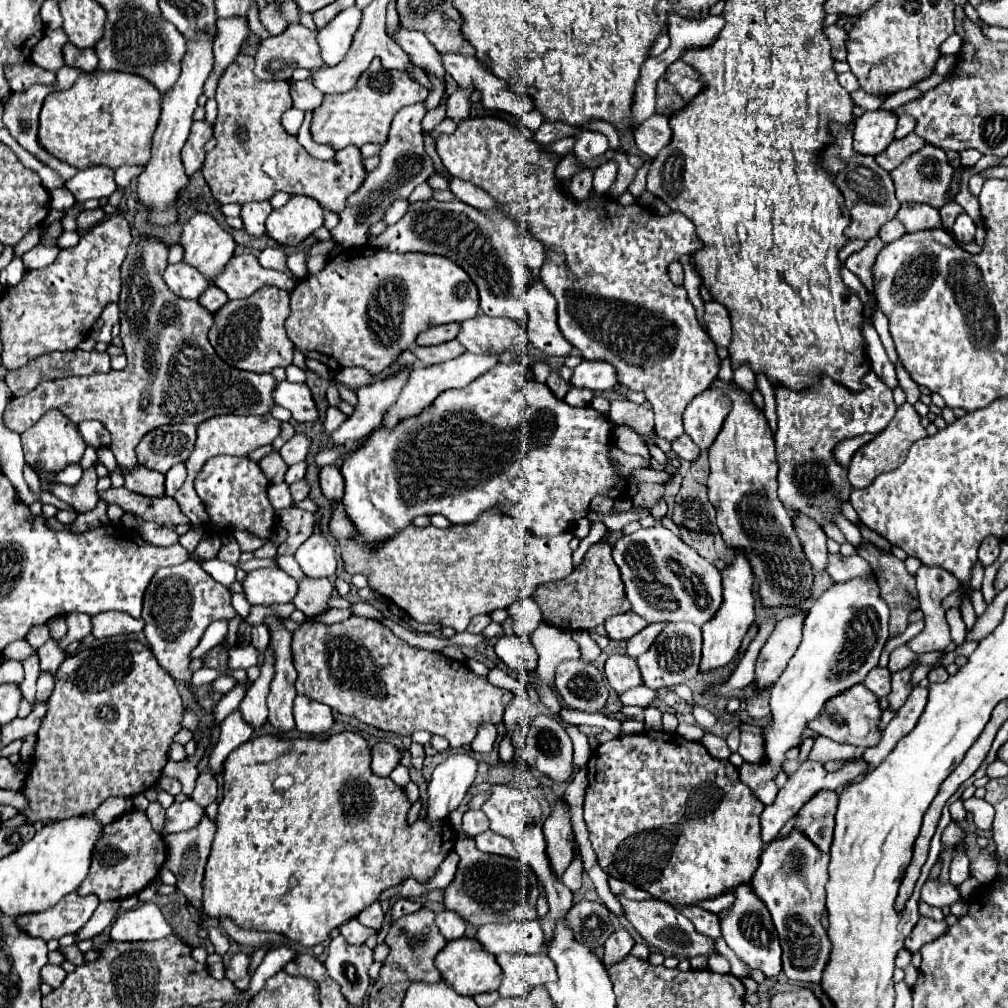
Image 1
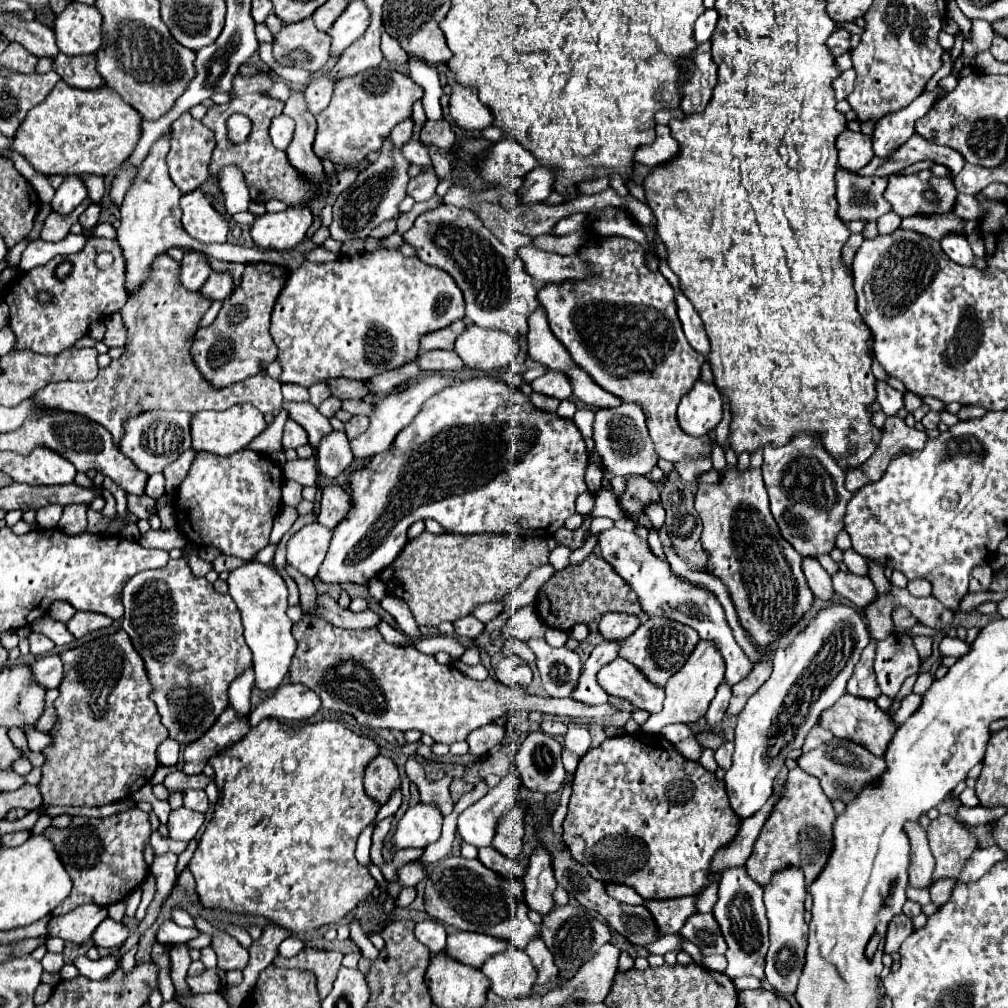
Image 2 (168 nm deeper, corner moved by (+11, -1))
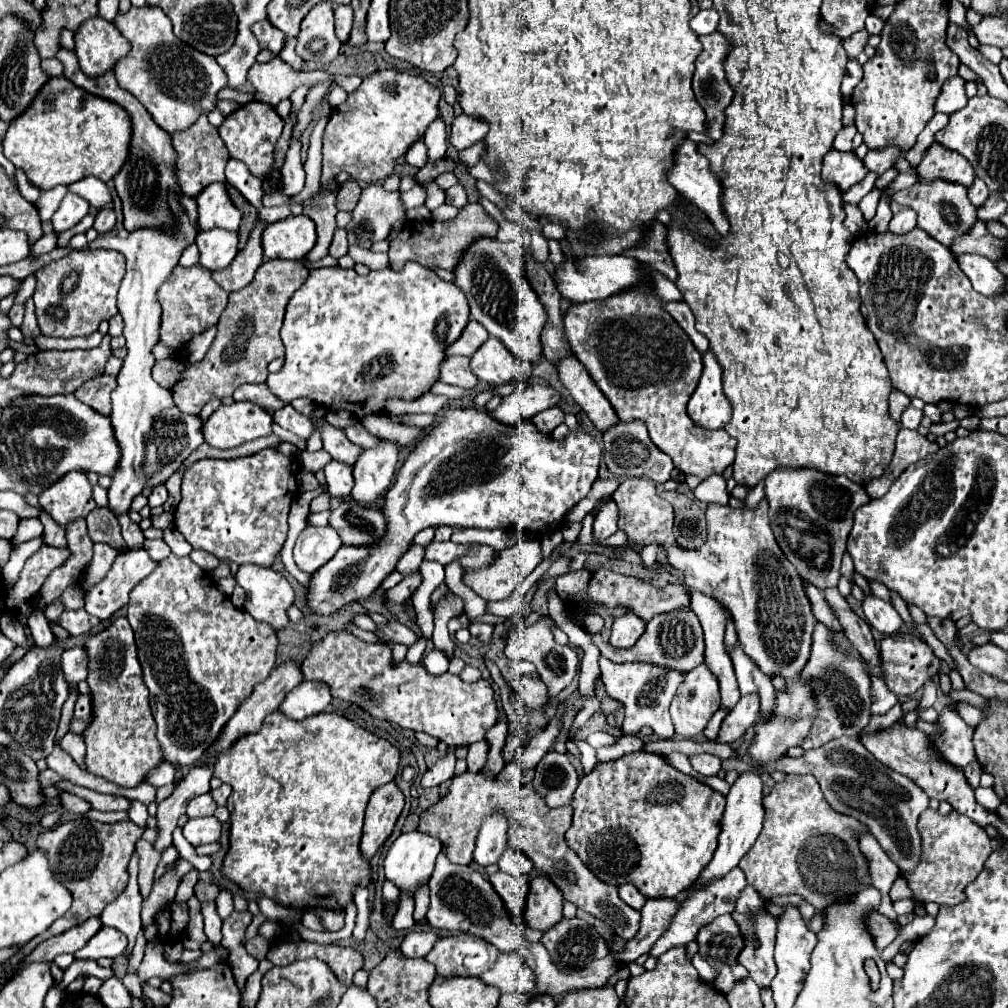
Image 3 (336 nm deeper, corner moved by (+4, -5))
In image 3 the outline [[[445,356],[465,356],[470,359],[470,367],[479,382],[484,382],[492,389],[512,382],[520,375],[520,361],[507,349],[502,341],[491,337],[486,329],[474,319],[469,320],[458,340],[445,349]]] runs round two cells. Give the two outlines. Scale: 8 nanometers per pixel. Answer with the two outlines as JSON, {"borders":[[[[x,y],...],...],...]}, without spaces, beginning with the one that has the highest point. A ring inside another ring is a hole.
{"borders":[[[[474,319],[469,320],[458,340],[445,349],[445,356],[471,357],[475,351],[491,337],[486,329]]],[[[488,337],[469,359],[479,382],[492,389],[512,382],[520,375],[520,361],[496,337]]]]}

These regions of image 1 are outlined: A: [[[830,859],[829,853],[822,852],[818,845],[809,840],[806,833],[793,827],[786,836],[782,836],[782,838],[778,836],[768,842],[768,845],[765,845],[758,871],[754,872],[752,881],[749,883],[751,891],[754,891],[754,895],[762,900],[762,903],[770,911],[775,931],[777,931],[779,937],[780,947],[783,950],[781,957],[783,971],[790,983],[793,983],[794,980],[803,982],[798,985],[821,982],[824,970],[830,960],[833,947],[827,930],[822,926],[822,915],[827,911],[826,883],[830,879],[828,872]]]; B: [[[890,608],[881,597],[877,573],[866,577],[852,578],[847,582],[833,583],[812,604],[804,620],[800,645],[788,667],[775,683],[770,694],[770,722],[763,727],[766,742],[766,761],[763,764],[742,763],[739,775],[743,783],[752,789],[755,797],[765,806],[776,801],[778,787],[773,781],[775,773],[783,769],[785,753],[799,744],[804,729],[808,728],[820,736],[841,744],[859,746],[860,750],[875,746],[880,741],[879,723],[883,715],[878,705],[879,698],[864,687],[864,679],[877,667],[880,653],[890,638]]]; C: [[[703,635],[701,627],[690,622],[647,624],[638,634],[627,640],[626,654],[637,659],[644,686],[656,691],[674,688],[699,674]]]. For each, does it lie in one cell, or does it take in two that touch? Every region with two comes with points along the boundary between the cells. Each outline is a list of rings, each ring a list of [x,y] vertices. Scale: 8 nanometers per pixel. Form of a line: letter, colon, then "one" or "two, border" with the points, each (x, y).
A: one
B: two, border (863, 683), (855, 683), (832, 696), (821, 707), (817, 716), (806, 724), (807, 727)
C: two, border (667, 623), (649, 647), (636, 658)

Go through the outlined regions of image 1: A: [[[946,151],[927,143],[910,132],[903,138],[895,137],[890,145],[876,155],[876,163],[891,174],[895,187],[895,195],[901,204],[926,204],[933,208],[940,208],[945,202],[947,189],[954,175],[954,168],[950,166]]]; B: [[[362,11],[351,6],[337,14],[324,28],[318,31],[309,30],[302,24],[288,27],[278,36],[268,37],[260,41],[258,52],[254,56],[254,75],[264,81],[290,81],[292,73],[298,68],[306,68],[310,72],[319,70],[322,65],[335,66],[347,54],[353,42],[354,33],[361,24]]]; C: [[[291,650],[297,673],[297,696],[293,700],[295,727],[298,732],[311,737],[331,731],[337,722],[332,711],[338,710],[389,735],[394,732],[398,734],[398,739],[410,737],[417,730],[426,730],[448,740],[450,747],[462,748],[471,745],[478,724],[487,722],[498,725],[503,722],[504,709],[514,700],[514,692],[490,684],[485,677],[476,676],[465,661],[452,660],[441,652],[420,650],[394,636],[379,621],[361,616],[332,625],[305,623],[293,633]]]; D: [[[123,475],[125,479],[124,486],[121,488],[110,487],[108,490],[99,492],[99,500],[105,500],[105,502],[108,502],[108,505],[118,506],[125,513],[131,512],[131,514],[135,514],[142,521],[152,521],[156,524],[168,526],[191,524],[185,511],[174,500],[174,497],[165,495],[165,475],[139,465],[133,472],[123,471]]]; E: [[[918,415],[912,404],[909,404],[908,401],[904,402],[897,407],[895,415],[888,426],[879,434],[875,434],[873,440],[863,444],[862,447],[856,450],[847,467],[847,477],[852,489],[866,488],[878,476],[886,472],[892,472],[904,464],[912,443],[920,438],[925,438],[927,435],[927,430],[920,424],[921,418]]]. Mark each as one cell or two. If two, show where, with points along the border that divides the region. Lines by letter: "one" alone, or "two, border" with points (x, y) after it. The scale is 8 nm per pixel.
A: two, border (926, 143), (907, 156), (888, 172)
B: two, border (317, 31), (316, 43), (319, 56), (324, 64)
C: two, border (297, 696), (306, 695), (311, 699), (329, 705), (333, 709)
D: two, border (123, 487), (132, 492), (151, 497), (165, 495)
E: one

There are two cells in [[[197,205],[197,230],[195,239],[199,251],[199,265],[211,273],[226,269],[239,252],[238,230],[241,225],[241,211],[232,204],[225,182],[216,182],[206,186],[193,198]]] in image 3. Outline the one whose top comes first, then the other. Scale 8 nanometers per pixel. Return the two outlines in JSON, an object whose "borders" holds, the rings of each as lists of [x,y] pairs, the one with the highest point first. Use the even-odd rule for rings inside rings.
{"borders":[[[[225,182],[206,186],[193,198],[197,205],[197,230],[210,231],[214,228],[238,232],[241,225],[241,211],[232,204]]],[[[214,228],[198,232],[195,239],[199,251],[199,265],[211,273],[226,269],[239,252],[237,232]]]]}

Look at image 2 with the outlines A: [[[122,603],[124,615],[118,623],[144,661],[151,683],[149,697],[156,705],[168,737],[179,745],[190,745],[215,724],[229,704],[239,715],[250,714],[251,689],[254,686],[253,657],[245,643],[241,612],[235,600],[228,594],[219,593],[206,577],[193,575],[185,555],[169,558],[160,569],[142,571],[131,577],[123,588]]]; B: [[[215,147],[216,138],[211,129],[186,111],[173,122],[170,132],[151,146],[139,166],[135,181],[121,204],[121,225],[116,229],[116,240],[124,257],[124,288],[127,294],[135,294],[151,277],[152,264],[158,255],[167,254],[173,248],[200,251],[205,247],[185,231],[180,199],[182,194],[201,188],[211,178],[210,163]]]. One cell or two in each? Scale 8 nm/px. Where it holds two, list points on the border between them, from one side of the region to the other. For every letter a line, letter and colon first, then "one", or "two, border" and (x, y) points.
A: two, border (251, 668), (249, 667), (228, 687), (227, 696), (229, 703)
B: two, border (169, 133), (169, 147), (165, 155), (165, 161), (168, 176), (181, 194)

